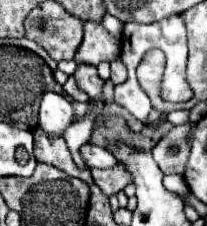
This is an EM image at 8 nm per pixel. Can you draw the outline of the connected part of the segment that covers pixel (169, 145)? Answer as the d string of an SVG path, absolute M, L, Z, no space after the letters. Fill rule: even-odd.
M183 123L183 125L177 125L173 127L155 147L153 147L153 159L157 161L159 169L165 173L165 175L171 175L171 173L177 173L177 175L183 175L183 169L185 169L185 163L189 159L189 151L191 151L191 145L189 145L189 133L191 133L191 123Z

